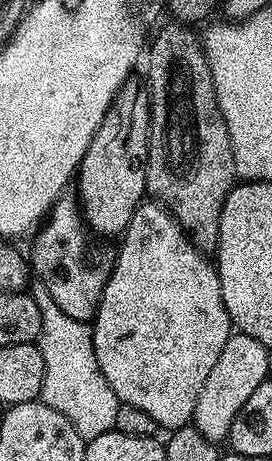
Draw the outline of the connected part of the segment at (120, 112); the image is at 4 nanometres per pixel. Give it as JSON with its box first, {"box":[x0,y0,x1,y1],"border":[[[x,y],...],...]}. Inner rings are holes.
{"box":[75,76,149,239],"border":[[[131,76],[115,96],[103,124],[99,124],[75,175],[79,209],[86,227],[94,235],[114,239],[124,235],[131,224],[131,216],[135,216],[137,207],[146,197],[145,168],[148,164],[149,91],[142,79],[140,82],[137,76]]]}

